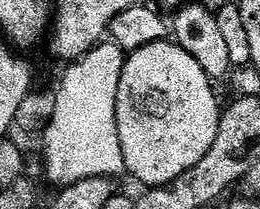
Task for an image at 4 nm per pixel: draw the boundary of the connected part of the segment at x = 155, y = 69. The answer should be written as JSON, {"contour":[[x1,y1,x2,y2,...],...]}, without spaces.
{"contour":[[164,38,143,48,135,48,126,57,117,90,117,134,120,135,126,171,132,172,143,186,170,186,181,174,185,174,185,170,193,170,193,166,197,166,197,162,209,153,217,136,221,115,214,87,216,85,211,77,201,70,201,66,197,66,197,58,170,39]]}

